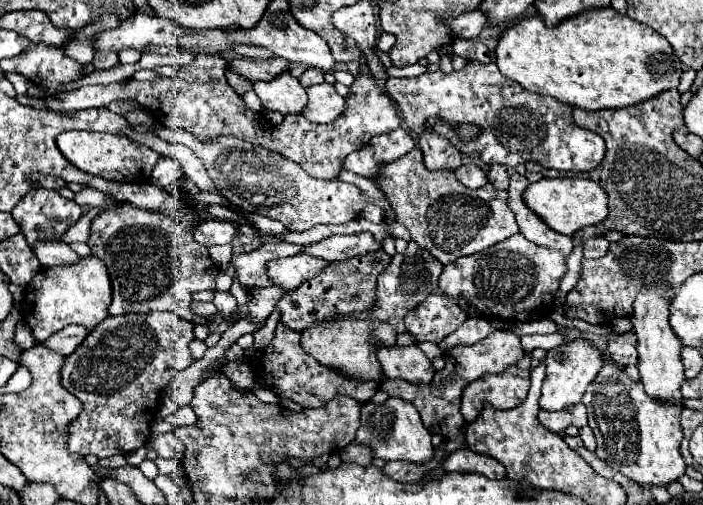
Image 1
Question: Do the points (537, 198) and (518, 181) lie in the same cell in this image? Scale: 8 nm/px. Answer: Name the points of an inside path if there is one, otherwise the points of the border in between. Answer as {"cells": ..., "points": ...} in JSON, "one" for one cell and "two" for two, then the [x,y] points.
{"cells":"two","points":[[530,183],[522,194],[525,205],[532,209],[535,215],[540,217],[541,221],[544,221],[553,231],[572,236]]}

